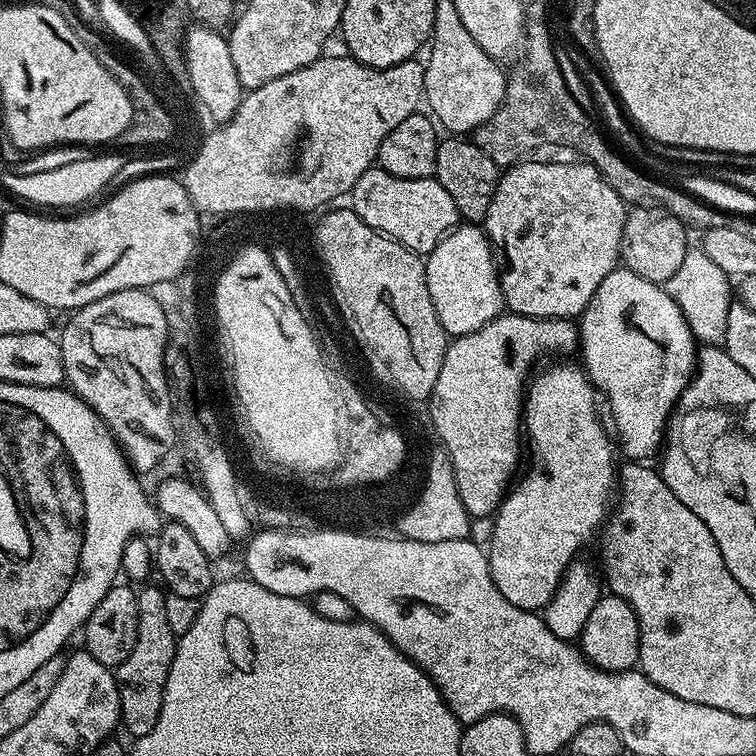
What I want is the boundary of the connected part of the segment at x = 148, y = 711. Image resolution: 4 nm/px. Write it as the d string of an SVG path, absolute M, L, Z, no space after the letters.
M163 587L140 588L138 598L138 638L134 642L134 650L130 650L130 658L114 669L118 698L120 699L120 724L122 728L139 738L150 734L158 722L158 714L162 714L162 698L166 690L166 678L170 674L170 666L174 662L177 637L170 630L166 619L166 592Z

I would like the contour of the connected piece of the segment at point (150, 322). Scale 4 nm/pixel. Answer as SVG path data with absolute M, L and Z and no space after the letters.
M127 288L106 294L106 298L98 298L84 308L77 308L69 316L72 317L58 335L58 343L71 391L96 411L137 473L154 471L167 458L168 451L177 447L173 420L174 393L166 367L168 324L162 306L148 290Z

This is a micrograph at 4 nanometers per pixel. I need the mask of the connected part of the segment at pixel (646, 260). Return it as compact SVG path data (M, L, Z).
M633 207L624 217L624 233L620 243L623 267L650 282L664 286L677 273L678 266L682 265L682 260L689 252L687 235L689 233L678 218L668 215L659 207Z

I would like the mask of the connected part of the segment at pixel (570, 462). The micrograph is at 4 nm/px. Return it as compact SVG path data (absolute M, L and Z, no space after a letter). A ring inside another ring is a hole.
M556 363L560 364L541 367L527 385L522 405L522 432L526 437L524 477L522 472L496 509L493 538L486 547L494 586L498 586L506 602L514 602L514 606L527 612L543 610L550 602L569 564L577 559L576 551L605 523L606 509L613 503L618 488L618 459L607 440L607 430L600 425L592 381L579 363Z

